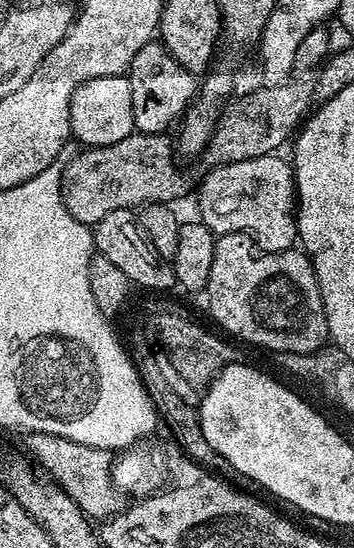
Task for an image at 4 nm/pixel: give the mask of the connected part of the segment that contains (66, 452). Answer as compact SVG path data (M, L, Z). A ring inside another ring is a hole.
M31 433L27 439L27 454L34 460L35 466L58 484L70 497L70 501L74 501L74 505L78 505L78 509L82 509L89 519L107 521L124 510L125 496L112 484L114 455L109 448L82 445L78 441L54 437L48 433Z

